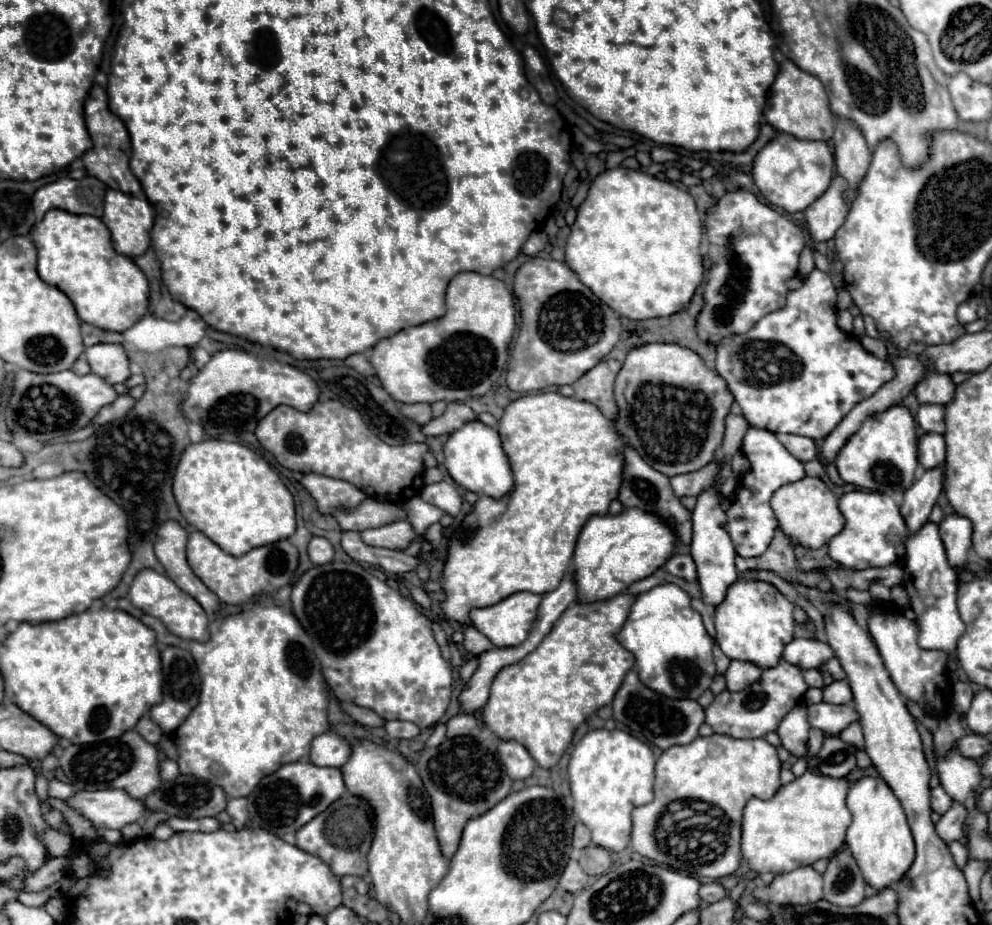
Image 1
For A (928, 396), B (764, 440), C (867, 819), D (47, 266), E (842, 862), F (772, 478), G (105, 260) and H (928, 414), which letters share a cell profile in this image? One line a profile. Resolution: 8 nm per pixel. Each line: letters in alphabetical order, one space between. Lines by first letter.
A
B F
C
D G
E
H

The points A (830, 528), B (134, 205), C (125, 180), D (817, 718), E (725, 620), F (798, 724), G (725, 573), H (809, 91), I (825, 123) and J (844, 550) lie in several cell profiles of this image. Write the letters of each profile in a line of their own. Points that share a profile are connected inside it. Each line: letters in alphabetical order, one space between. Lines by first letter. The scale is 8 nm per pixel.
A
B
C
D
E
F
G
H I
J

